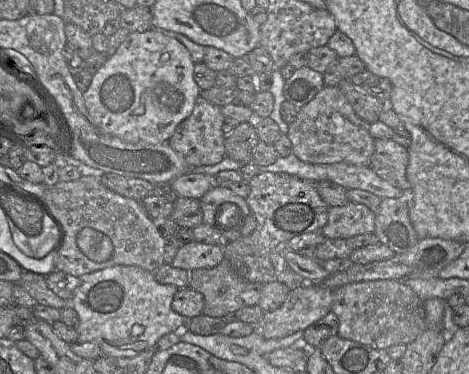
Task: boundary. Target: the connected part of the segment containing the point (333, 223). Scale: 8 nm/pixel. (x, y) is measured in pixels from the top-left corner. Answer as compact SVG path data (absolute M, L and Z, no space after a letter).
M347 202L343 206L329 207L328 221L321 229L325 238L342 238L373 233L376 214L366 205Z

